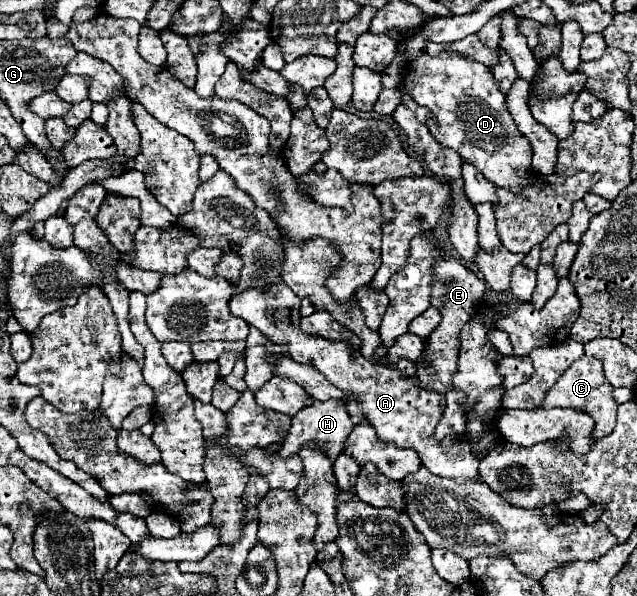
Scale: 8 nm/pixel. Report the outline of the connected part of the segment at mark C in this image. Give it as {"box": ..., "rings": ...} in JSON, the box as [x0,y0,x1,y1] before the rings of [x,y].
{"box":[542,357,618,441],"rings":[[[580,357],[578,361],[574,361],[574,365],[570,365],[568,371],[564,371],[560,375],[560,379],[554,383],[554,387],[546,393],[542,407],[550,409],[550,407],[570,407],[570,409],[580,409],[584,413],[588,413],[594,419],[594,427],[590,433],[592,441],[600,441],[604,437],[608,437],[614,431],[616,425],[616,407],[618,403],[612,397],[614,387],[606,381],[604,371],[602,371],[602,359],[598,357]]]}

